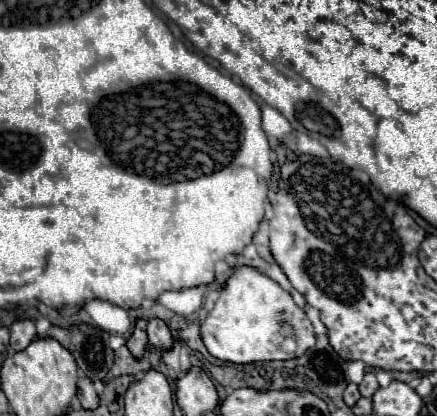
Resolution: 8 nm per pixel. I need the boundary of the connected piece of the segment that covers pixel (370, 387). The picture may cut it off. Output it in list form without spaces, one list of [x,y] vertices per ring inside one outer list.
[[[367,372],[365,378],[363,378],[363,382],[359,384],[359,392],[361,392],[361,396],[371,398],[371,396],[375,394],[377,388],[379,388],[379,386],[377,386],[377,378],[375,378],[375,374],[373,374],[373,372]]]

